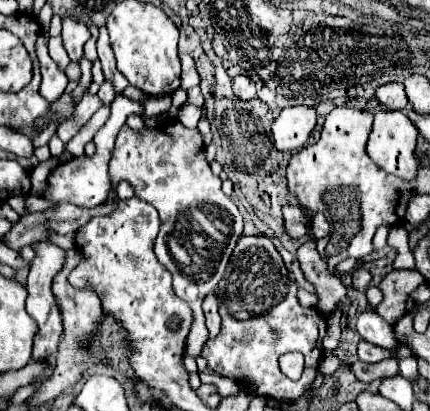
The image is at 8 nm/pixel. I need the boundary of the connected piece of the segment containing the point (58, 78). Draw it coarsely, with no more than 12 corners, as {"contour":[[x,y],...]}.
{"contour":[[44,34],[36,40],[42,72],[40,94],[52,104],[68,78],[50,58]]}

